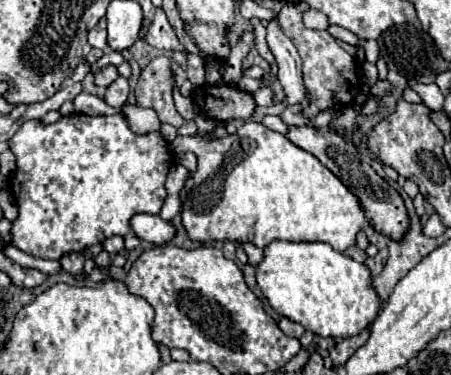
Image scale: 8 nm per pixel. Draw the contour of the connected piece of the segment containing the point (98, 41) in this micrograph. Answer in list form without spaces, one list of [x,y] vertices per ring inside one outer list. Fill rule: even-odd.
[[[102,18],[90,32],[88,32],[88,44],[94,48],[108,48],[108,40],[106,40],[106,20]]]

